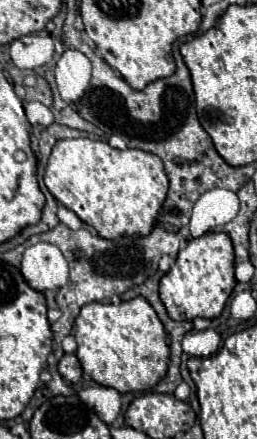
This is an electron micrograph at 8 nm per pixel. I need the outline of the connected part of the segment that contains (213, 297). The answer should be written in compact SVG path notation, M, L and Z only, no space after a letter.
M207 232L201 238L189 240L187 246L178 252L177 266L170 269L159 283L159 296L169 318L177 322L217 318L237 284L233 276L233 258L233 244L225 232Z

